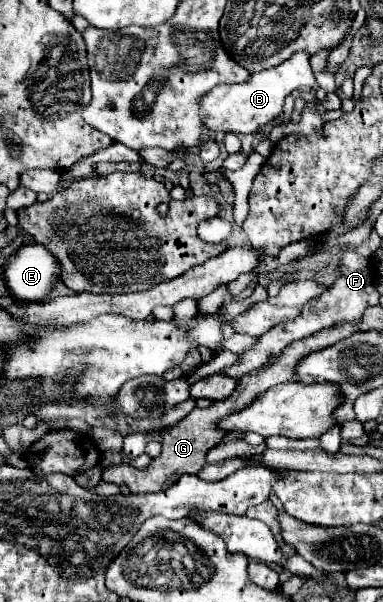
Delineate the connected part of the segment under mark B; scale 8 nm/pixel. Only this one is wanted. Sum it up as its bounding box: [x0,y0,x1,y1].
[199,52,313,134]

